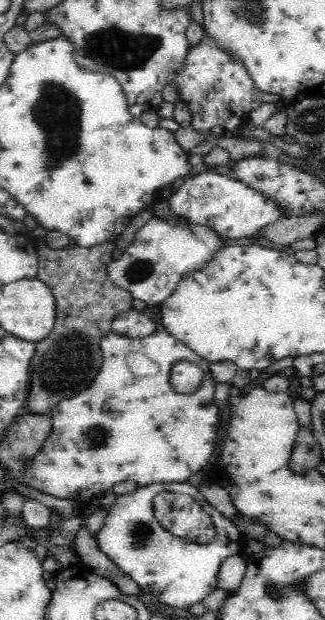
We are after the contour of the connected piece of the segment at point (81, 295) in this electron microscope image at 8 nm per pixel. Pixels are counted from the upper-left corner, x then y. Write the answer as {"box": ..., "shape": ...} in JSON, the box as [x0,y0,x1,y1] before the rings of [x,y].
{"box":[27,238,133,414],"shape":[[[34,238],[34,247],[39,259],[37,278],[52,288],[57,319],[52,333],[36,345],[27,404],[34,414],[46,414],[56,403],[90,387],[103,362],[101,339],[111,333],[113,322],[120,313],[133,308],[133,297],[108,278],[108,267],[113,261],[113,251],[117,249],[114,241],[56,251],[47,247],[44,238]]]}

